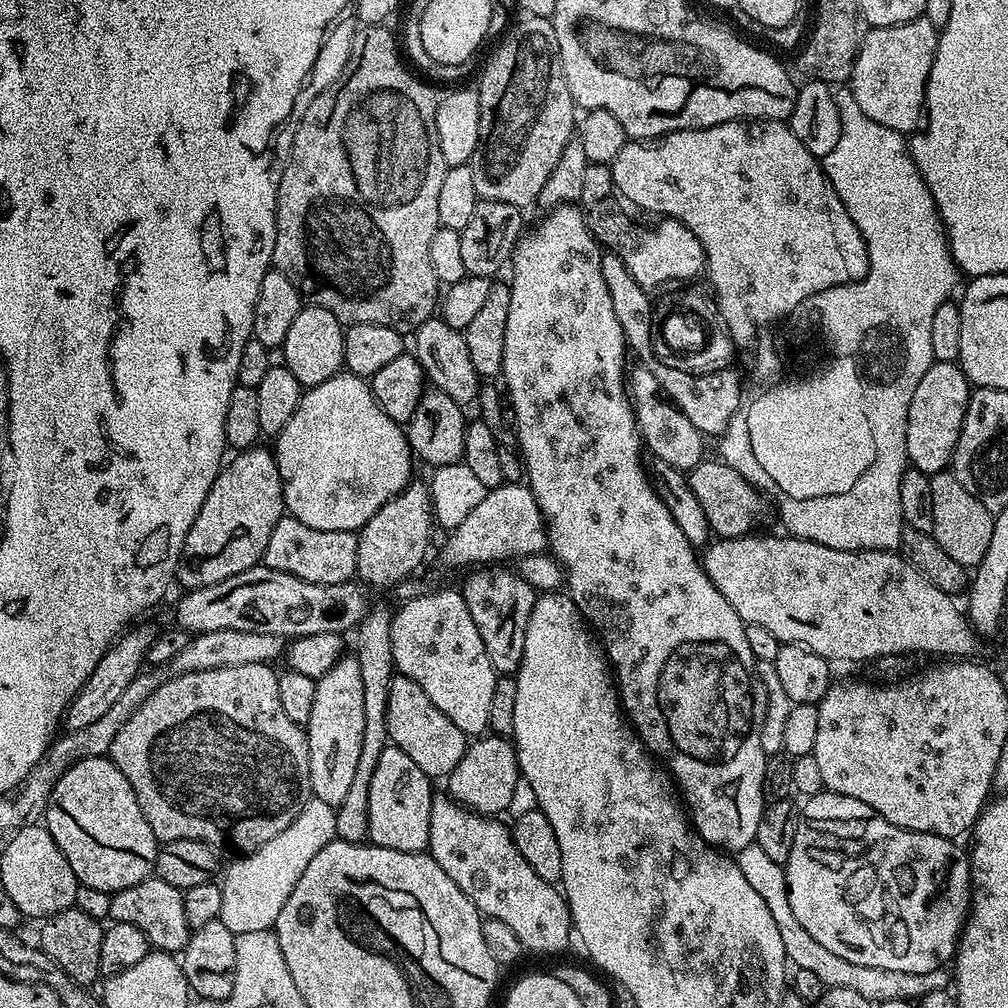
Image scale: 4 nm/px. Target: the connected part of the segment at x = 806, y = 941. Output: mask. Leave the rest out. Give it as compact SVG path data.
M755 843L735 853L734 859L738 870L742 870L746 882L750 882L750 887L761 896L762 902L766 902L774 922L778 922L787 963L793 969L811 970L824 983L825 988L846 986L846 990L855 990L858 994L862 994L862 998L871 1000L873 1005L879 1006L882 1002L890 1002L890 998L902 998L915 1002L921 1000L926 994L948 988L953 983L953 973L947 967L930 970L930 974L906 974L902 970L858 966L854 962L846 962L846 958L838 958L838 954L826 950L826 946L818 946L818 942L814 942L814 938L806 934L802 922L794 918L794 910L790 910L790 894L786 886L784 865L773 862L763 852L762 846Z

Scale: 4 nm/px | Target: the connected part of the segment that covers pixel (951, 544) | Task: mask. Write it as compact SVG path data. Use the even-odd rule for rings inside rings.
M945 470L931 473L930 494L934 501L934 526L931 536L938 546L954 558L961 567L975 569L986 558L986 549L990 547L990 534L994 534L994 513L986 510L962 482L958 482L955 472Z

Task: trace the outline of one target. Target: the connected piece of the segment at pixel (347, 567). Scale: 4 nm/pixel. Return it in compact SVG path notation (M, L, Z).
M284 515L274 526L270 542L264 551L263 563L274 570L294 574L306 582L319 584L347 584L356 576L359 535L342 530L314 530L306 522L298 522L293 516Z

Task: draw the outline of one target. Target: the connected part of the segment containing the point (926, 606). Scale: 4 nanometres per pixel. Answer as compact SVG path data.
M749 534L735 538L720 538L709 543L702 552L702 563L710 582L722 590L722 598L734 606L734 610L742 617L745 624L754 626L766 626L774 638L778 638L786 644L805 644L810 650L814 650L819 656L823 656L829 662L835 660L869 660L875 662L883 656L904 656L908 652L929 652L936 658L972 658L975 657L977 629L972 627L967 615L956 609L956 600L951 595L944 593L934 586L916 569L910 561L904 559L895 551L890 552L847 552L846 550L834 550L830 546L822 546L813 540L803 540L800 536L783 534L784 536L760 536L761 534Z

